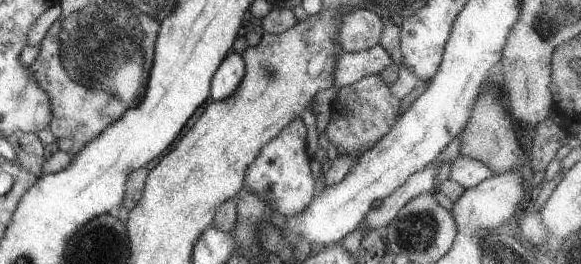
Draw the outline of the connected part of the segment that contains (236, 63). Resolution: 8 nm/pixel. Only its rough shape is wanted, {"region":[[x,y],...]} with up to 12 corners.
{"region":[[230,52],[211,81],[214,101],[233,95],[245,75],[242,54]]}

